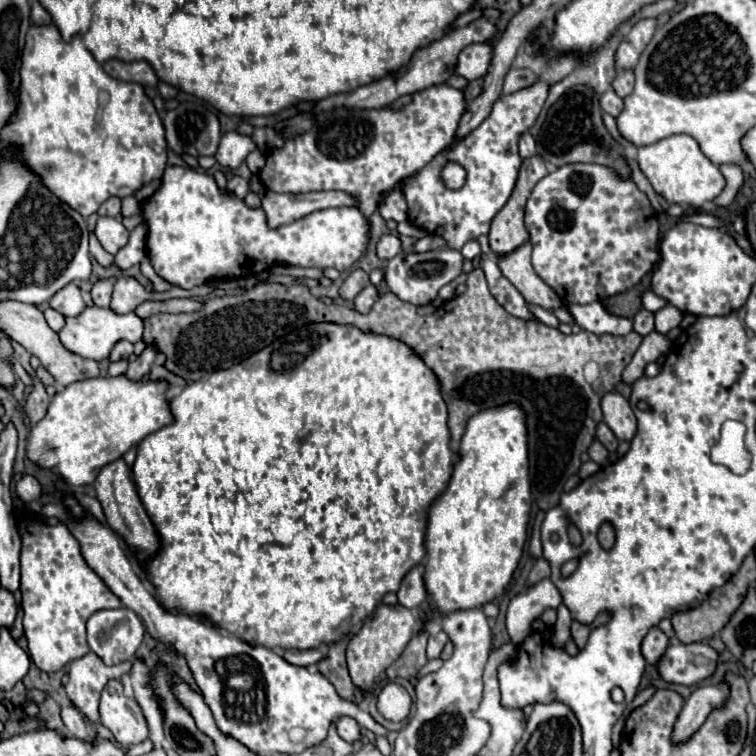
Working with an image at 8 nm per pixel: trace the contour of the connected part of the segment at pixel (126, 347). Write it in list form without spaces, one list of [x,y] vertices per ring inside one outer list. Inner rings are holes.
[[[121,340],[121,342],[117,342],[117,344],[113,346],[113,350],[111,350],[111,354],[109,354],[109,360],[111,360],[111,362],[115,362],[115,360],[127,360],[131,354],[133,354],[133,344]]]

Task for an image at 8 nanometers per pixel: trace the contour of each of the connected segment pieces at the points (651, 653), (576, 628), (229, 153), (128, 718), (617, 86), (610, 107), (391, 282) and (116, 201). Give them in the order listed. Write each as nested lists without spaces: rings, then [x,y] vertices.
[[[655,626],[647,632],[647,636],[643,638],[641,644],[641,654],[649,664],[657,664],[659,658],[663,656],[663,652],[667,650],[667,636]]]
[[[573,620],[573,624],[571,624],[571,636],[575,638],[577,648],[583,648],[583,646],[585,646],[585,642],[587,642],[587,638],[589,638],[589,632],[591,632],[591,628],[593,628],[593,624],[581,624],[581,622]]]
[[[233,130],[233,132],[223,134],[215,158],[217,158],[217,162],[221,166],[227,166],[227,168],[233,168],[235,170],[245,160],[245,156],[249,152],[253,152],[255,148],[257,146],[251,140],[251,136],[245,136],[245,134],[239,134],[239,132]]]
[[[111,680],[101,692],[99,720],[115,738],[121,738],[123,746],[139,744],[149,734],[141,708],[123,696],[123,686],[117,680]]]
[[[619,70],[617,76],[615,76],[613,82],[611,82],[613,90],[615,90],[621,98],[625,98],[625,96],[629,96],[629,94],[633,92],[633,84],[635,84],[633,70]]]
[[[605,90],[601,94],[601,108],[611,116],[619,116],[619,112],[623,110],[623,100],[613,90]]]
[[[429,250],[429,252],[413,252],[413,254],[397,254],[395,258],[391,258],[385,266],[385,282],[389,286],[389,290],[405,300],[411,302],[415,306],[425,306],[431,298],[437,296],[437,292],[453,282],[459,274],[463,272],[463,256],[459,250]]]
[[[111,196],[109,200],[105,200],[101,204],[101,208],[97,210],[99,216],[117,216],[119,212],[121,212],[121,198],[117,198],[117,196]]]

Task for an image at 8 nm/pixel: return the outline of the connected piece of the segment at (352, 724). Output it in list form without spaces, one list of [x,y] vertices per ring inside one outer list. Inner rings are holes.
[[[341,716],[341,718],[337,720],[337,734],[339,734],[343,740],[347,740],[347,742],[355,742],[355,740],[361,738],[361,734],[359,734],[359,724],[357,724],[353,718],[349,718],[349,716]]]

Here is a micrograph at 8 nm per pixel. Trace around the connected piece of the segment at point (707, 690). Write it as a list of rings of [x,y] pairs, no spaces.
[[[713,684],[713,686],[705,686],[705,688],[697,688],[685,702],[683,712],[679,714],[677,722],[675,722],[675,730],[673,730],[673,740],[681,742],[687,740],[709,716],[709,712],[715,706],[721,706],[723,700],[727,698],[729,690],[727,684]]]

